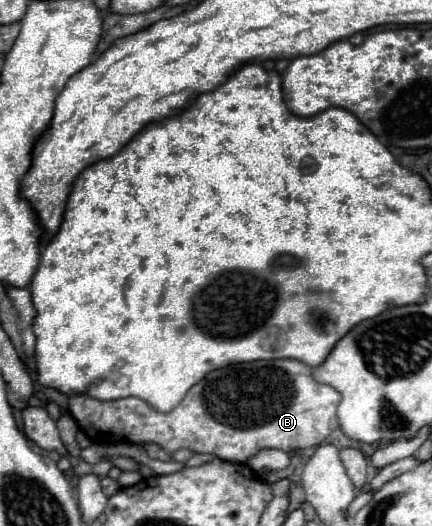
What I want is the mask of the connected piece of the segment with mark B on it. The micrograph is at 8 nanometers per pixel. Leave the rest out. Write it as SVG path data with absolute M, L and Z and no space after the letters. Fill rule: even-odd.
M297 359L235 363L205 375L205 379L193 385L187 391L185 399L167 413L155 411L149 403L145 403L139 397L99 401L85 393L69 395L69 413L75 417L79 427L87 433L87 437L95 443L119 443L119 441L135 443L135 445L157 443L167 453L173 453L177 449L189 449L193 453L211 453L231 463L245 463L251 455L255 455L263 447L273 447L281 451L317 447L337 427L335 413L341 397L333 387L317 383L311 371L313 371L311 367L307 367Z

